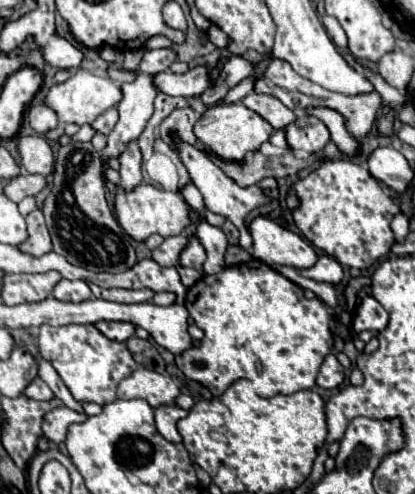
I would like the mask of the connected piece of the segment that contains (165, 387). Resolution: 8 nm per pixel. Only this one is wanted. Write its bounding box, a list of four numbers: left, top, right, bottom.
[118,368,180,408]

